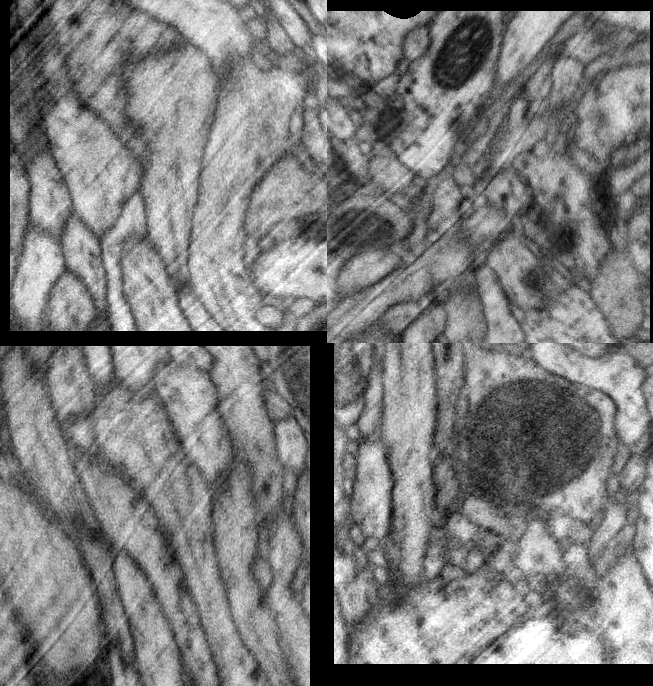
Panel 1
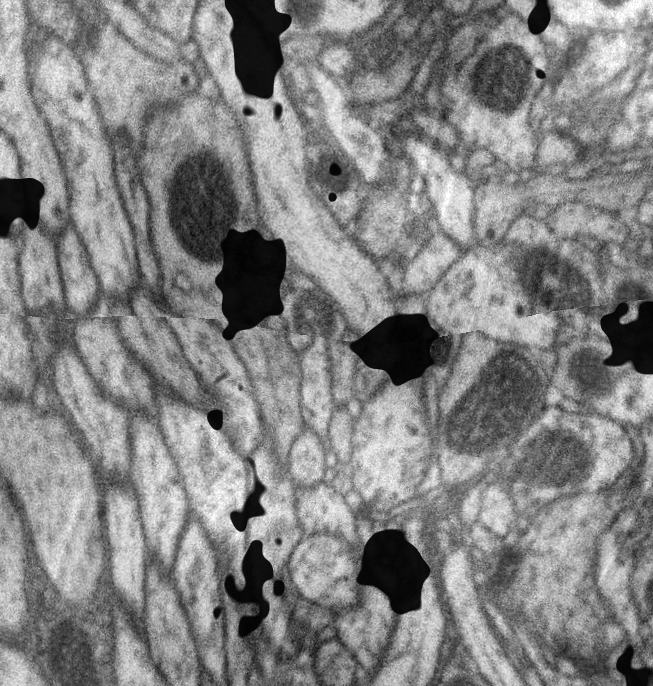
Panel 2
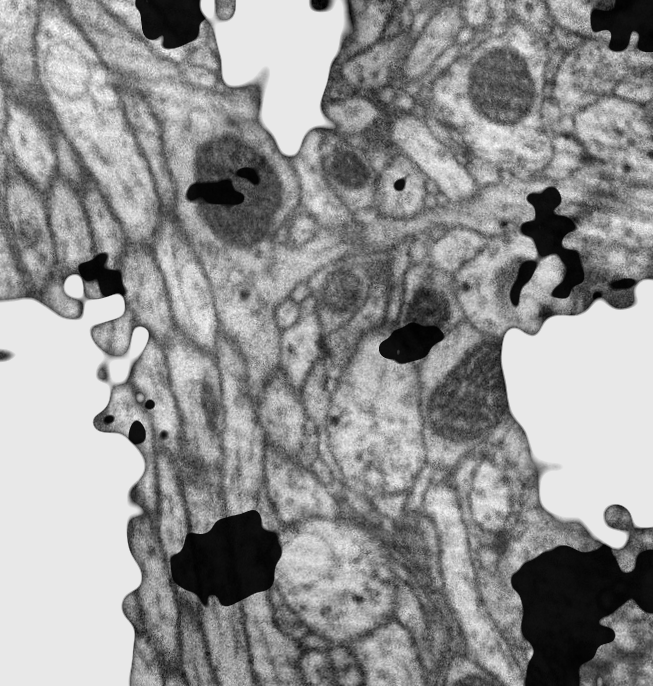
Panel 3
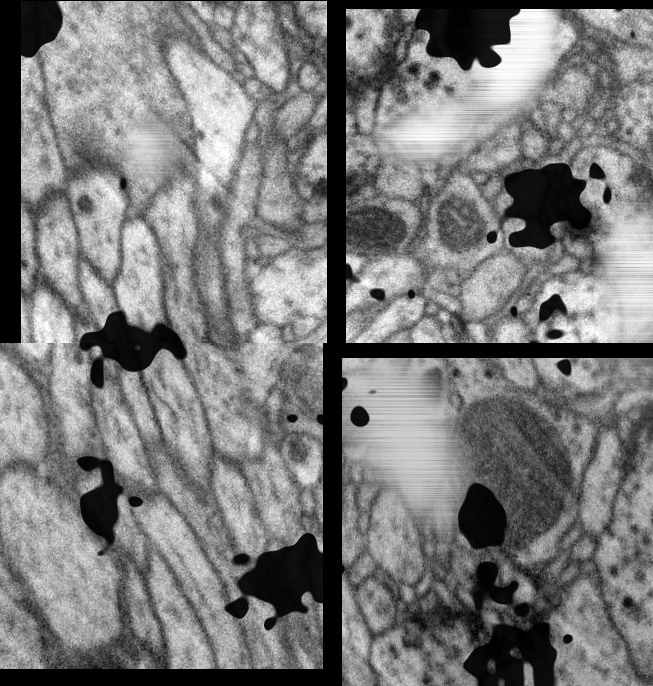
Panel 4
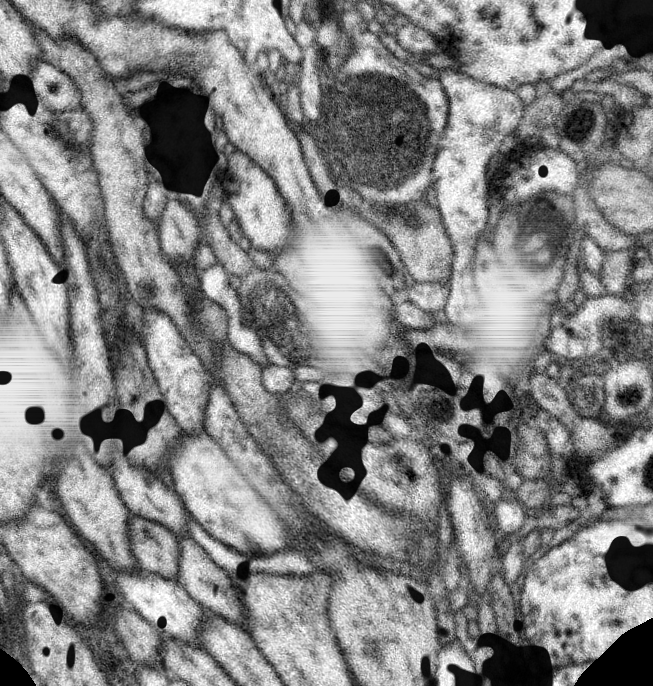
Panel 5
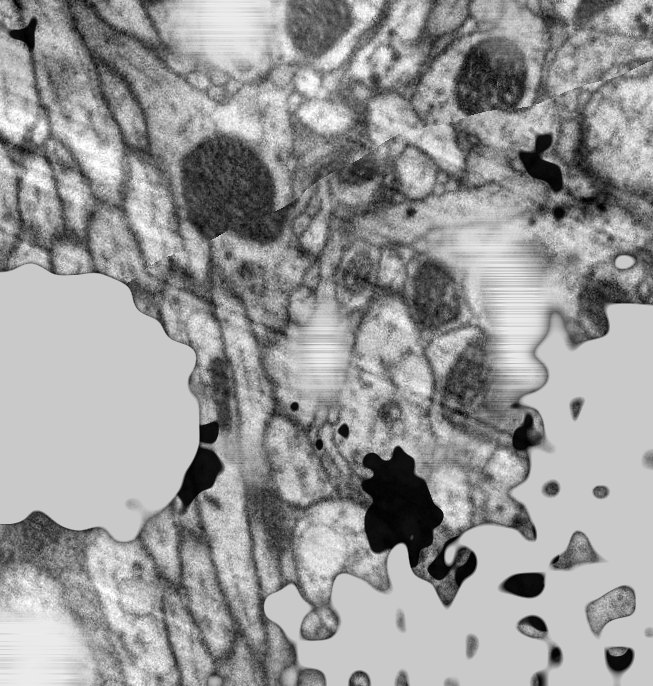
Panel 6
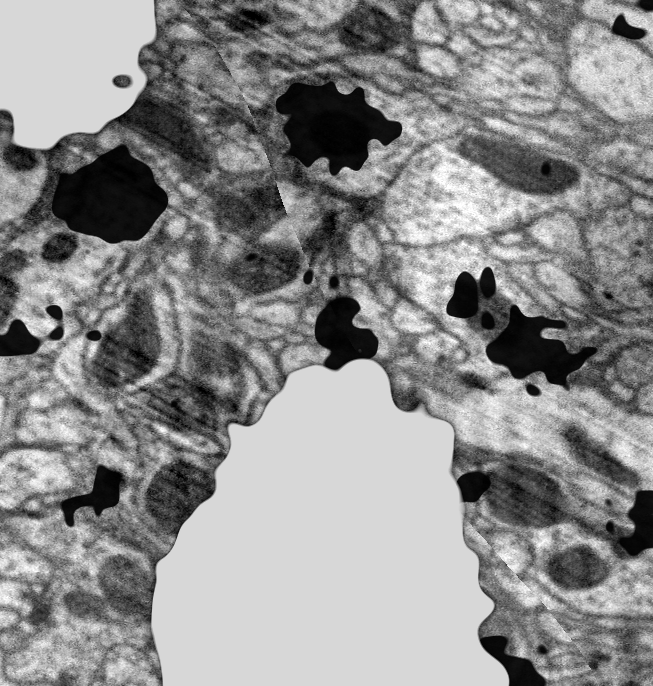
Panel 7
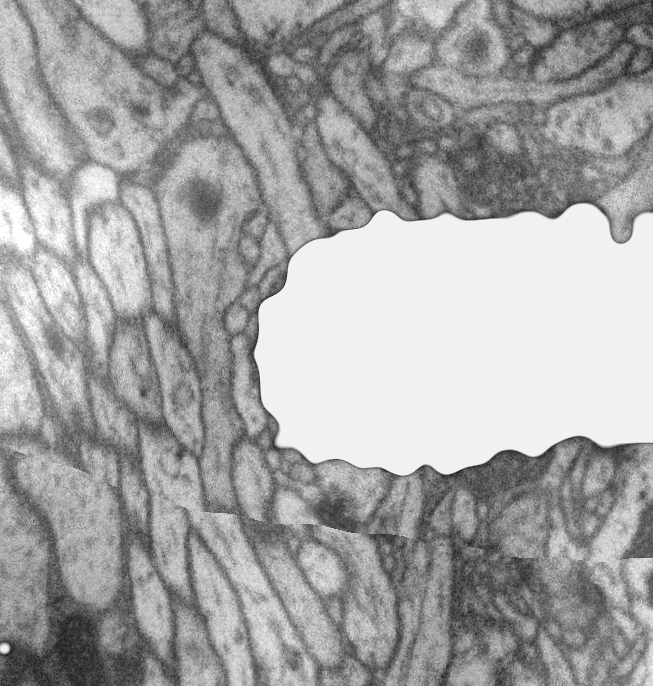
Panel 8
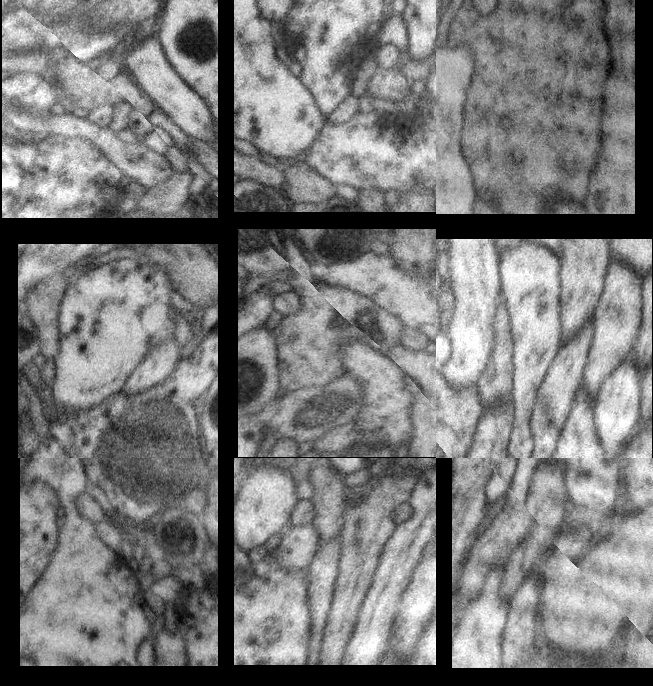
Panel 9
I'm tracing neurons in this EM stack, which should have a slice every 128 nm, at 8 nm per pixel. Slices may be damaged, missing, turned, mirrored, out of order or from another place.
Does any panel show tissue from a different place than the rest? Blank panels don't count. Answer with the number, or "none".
7

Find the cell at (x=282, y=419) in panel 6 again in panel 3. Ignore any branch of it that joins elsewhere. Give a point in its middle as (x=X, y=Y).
(x=296, y=494)

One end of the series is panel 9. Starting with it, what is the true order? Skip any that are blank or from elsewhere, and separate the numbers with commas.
9, 4, 1, 5, 8, 2, 3, 6

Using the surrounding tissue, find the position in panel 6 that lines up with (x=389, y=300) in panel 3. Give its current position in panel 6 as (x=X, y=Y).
(x=394, y=298)

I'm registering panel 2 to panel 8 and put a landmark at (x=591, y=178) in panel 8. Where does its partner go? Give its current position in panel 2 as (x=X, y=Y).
(x=590, y=180)

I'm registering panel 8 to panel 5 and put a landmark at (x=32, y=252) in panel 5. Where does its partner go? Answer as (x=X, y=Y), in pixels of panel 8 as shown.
(x=192, y=603)

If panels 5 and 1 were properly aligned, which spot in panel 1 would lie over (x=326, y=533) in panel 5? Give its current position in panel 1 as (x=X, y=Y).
(x=184, y=194)

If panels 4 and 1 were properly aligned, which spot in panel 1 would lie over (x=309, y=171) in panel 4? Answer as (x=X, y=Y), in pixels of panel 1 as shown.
(x=314, y=148)

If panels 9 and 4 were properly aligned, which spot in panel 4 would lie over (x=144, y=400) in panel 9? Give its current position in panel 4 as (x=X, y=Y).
(x=511, y=405)

